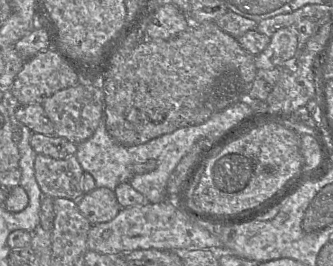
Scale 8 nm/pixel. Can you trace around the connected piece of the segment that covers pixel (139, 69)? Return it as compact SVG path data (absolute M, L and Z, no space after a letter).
M211 21L189 26L167 40L151 39L136 47L122 46L112 57L109 69L103 75L104 114L108 134L116 143L130 147L184 126L204 123L215 111L224 110L247 96L257 72L254 57L239 45L237 39Z

